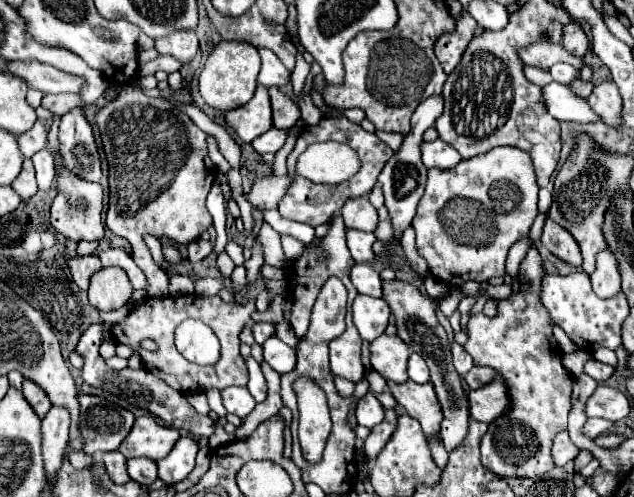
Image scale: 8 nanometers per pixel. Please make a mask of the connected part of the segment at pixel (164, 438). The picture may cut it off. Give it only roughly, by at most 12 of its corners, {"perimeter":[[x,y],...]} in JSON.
{"perimeter":[[138,417],[118,451],[126,459],[160,461],[172,451],[178,429]]}

